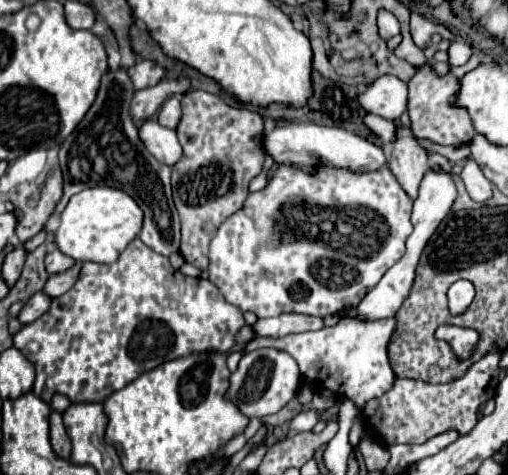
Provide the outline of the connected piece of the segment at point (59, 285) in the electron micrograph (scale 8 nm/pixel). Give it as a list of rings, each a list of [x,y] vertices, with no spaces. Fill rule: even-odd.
[[[77,261],[71,269],[67,269],[63,273],[57,273],[57,275],[51,275],[49,281],[45,283],[45,289],[43,291],[49,297],[61,297],[63,293],[67,293],[75,285],[75,281],[79,277],[79,271],[81,271],[81,263]]]

